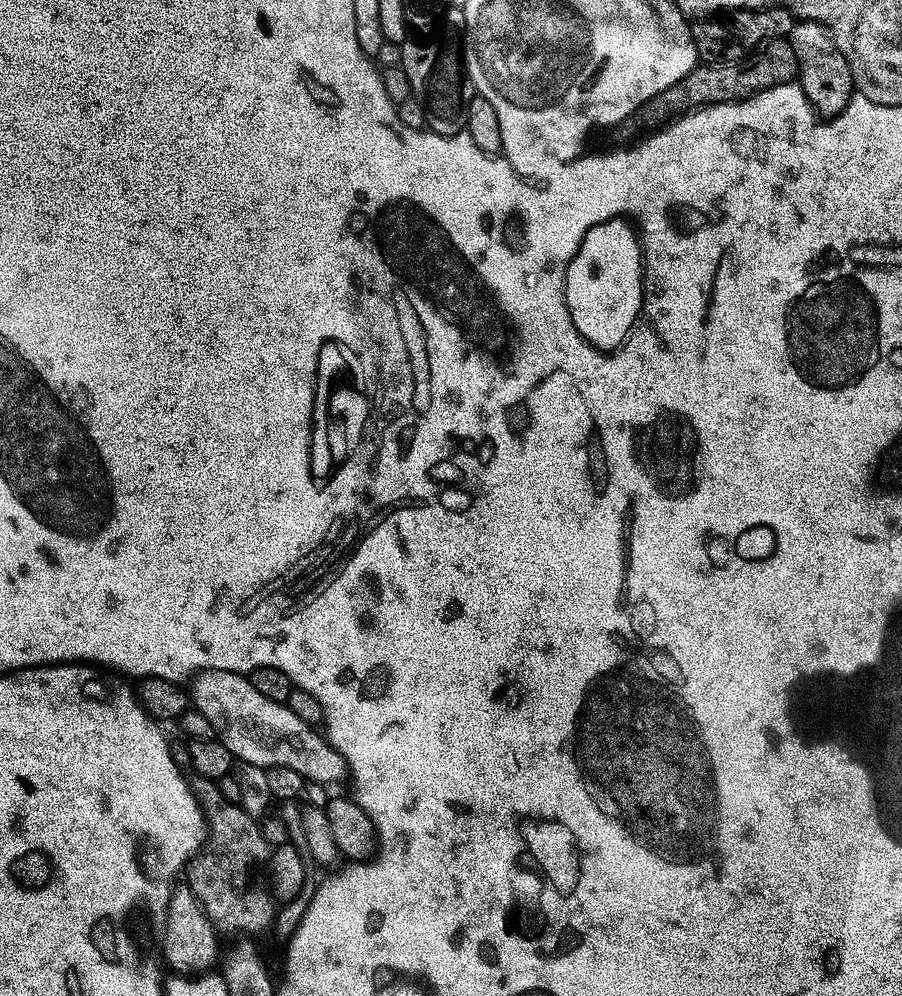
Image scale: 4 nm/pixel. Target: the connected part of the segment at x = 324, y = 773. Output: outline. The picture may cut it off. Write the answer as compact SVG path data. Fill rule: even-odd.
M201 672L195 677L192 686L190 699L195 711L201 712L209 720L210 726L216 728L218 739L237 761L253 764L265 770L298 770L298 774L302 774L305 781L325 786L333 786L332 784L338 783L343 776L345 779L349 775L348 764L317 729L306 726L306 722L302 722L302 718L298 718L298 714L294 714L286 704L270 702L270 698L258 694L247 675L239 672Z

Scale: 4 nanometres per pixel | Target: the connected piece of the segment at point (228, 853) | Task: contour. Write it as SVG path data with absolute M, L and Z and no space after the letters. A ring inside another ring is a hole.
M193 775L190 780L194 798L204 811L206 825L206 847L195 860L191 861L186 872L186 884L191 888L202 910L208 916L217 933L241 932L244 938L256 938L259 932L268 932L273 927L278 911L277 901L274 899L269 885L256 884L265 879L268 865L272 859L273 849L270 848L263 837L261 821L250 818L246 810L234 802L229 802L226 794L222 794L219 783L207 780L201 776Z

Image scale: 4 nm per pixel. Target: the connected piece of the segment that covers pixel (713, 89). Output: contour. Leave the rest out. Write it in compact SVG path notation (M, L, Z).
M788 38L775 40L773 44L765 44L759 52L752 53L745 60L697 66L686 79L678 82L678 86L666 90L657 100L652 101L646 114L652 118L662 118L661 120L679 118L701 108L710 108L714 104L738 104L778 86L797 83L800 79L800 52L797 45L795 48L792 43Z

